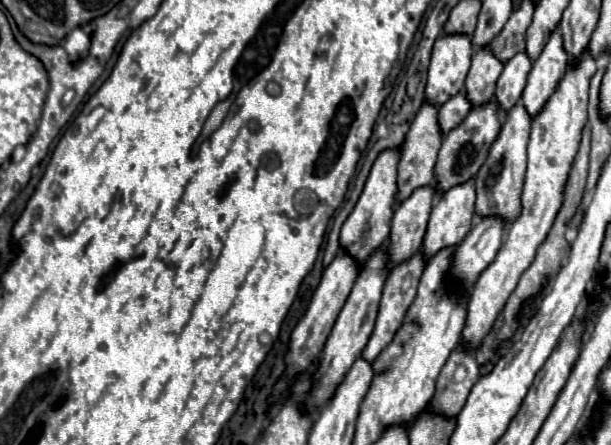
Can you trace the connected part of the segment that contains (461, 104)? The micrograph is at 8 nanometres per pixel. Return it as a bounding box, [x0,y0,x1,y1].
[439,91,471,135]

